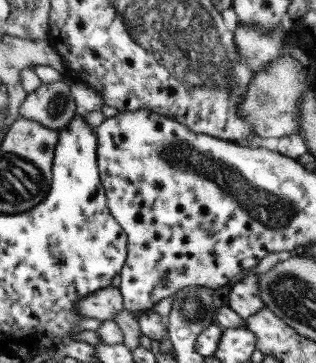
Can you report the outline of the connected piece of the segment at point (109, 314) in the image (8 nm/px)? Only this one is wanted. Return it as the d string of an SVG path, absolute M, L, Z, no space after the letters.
M109 285L107 288L96 290L76 302L76 310L84 318L97 320L114 320L114 316L124 309L123 296L119 287Z

